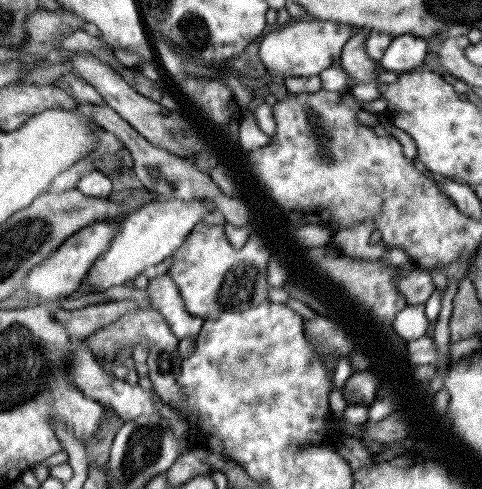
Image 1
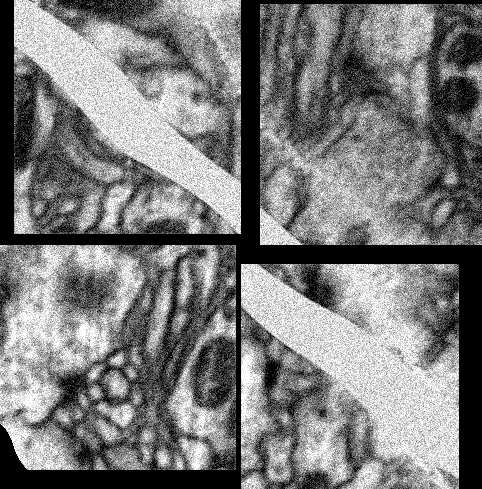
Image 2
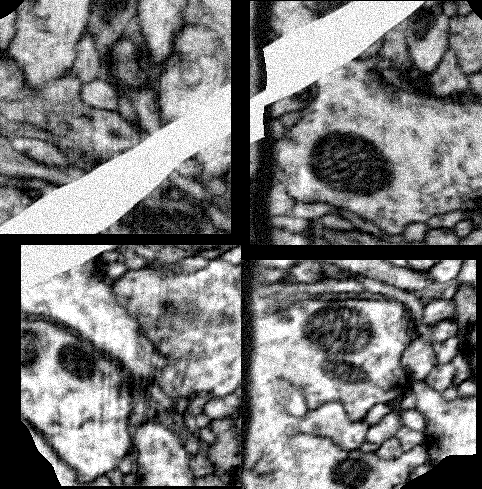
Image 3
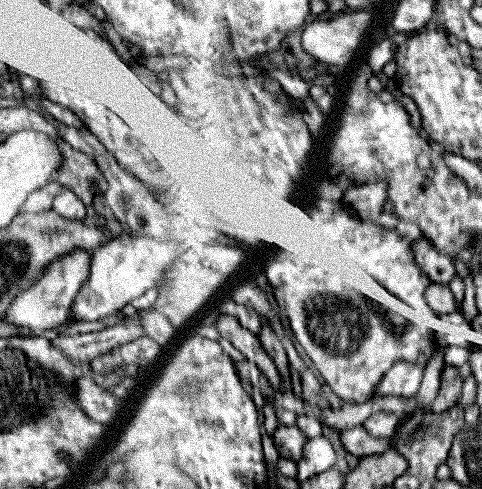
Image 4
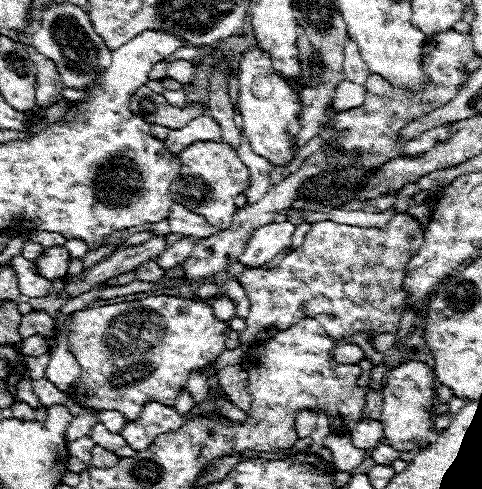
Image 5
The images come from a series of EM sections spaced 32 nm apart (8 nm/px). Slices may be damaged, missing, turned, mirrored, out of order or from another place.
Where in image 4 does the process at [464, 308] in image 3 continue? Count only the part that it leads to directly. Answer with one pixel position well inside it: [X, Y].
[373, 474]

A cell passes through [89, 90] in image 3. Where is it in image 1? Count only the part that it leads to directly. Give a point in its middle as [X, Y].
[97, 185]

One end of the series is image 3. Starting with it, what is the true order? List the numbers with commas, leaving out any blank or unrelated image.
3, 5, 2, 4, 1

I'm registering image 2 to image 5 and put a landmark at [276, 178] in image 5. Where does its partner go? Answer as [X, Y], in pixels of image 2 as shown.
[226, 137]

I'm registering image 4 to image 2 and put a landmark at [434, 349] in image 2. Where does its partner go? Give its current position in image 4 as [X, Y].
[409, 108]

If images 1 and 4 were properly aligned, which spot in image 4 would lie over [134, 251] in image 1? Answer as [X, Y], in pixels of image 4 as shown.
[115, 282]

